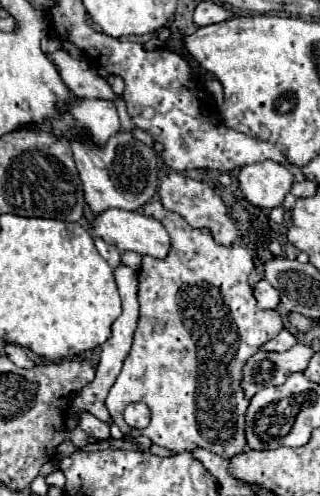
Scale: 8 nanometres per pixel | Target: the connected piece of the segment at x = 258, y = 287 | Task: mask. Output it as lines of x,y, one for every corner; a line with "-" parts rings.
259,280
253,286
253,296
257,300
257,306
261,310
269,310
269,308
277,308
279,304
279,292
267,282
267,280

